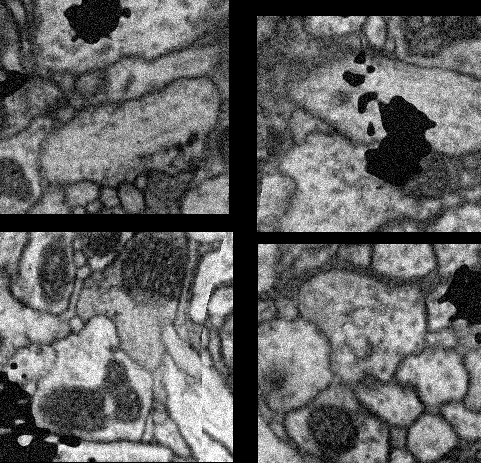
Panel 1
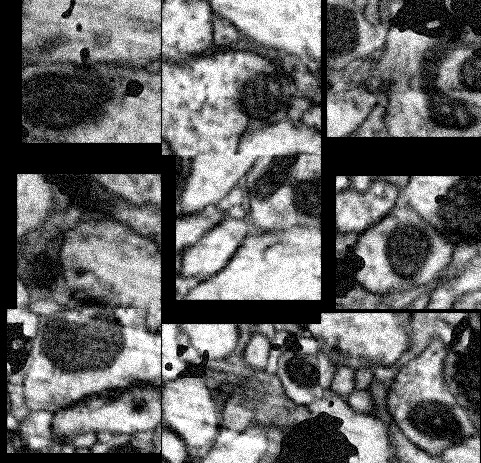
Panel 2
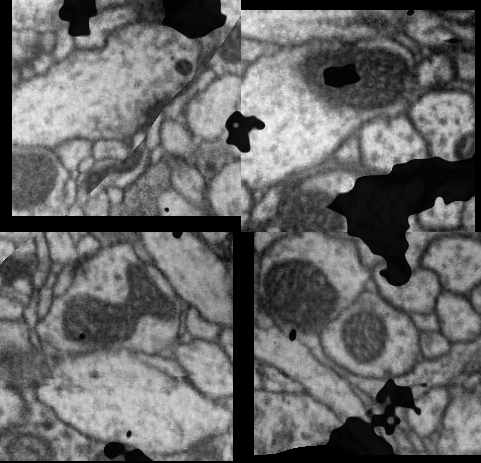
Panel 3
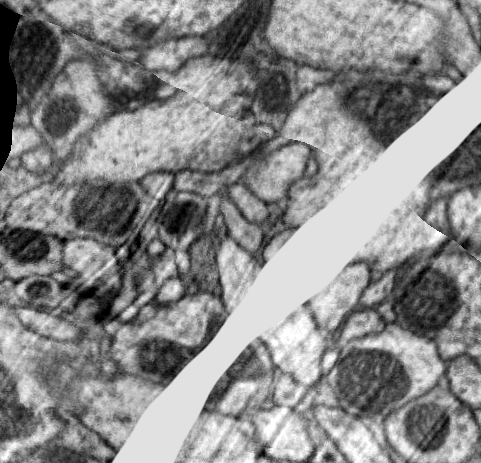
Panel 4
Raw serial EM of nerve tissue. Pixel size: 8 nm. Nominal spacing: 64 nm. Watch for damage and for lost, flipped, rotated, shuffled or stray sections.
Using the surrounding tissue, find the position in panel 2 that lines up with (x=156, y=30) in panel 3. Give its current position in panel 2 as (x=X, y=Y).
(x=107, y=234)

